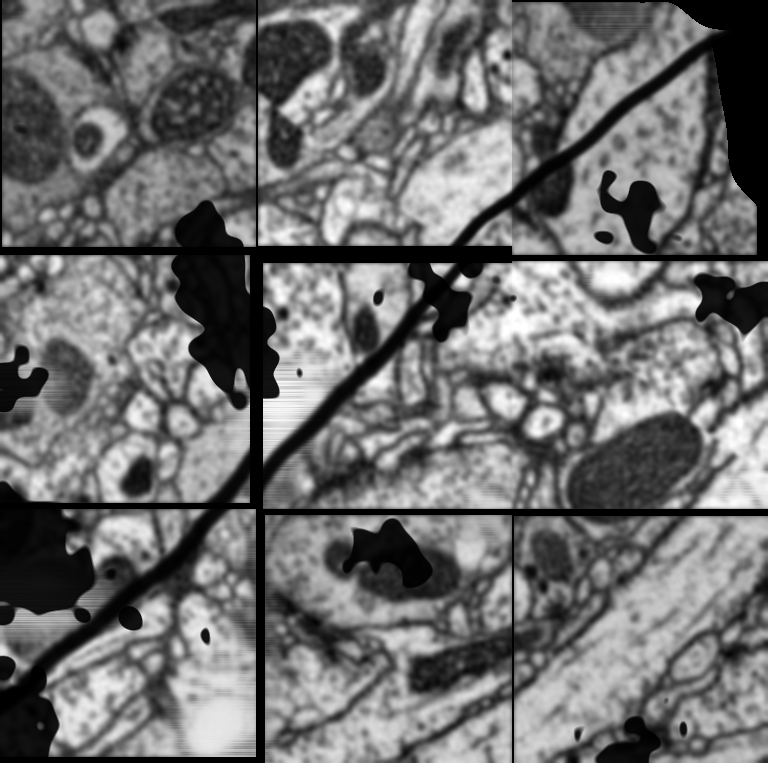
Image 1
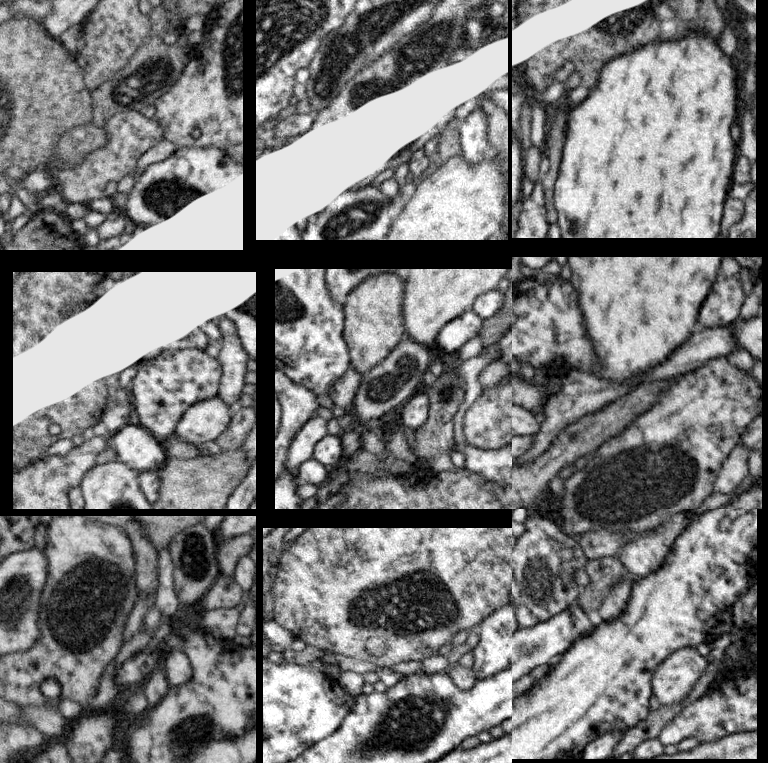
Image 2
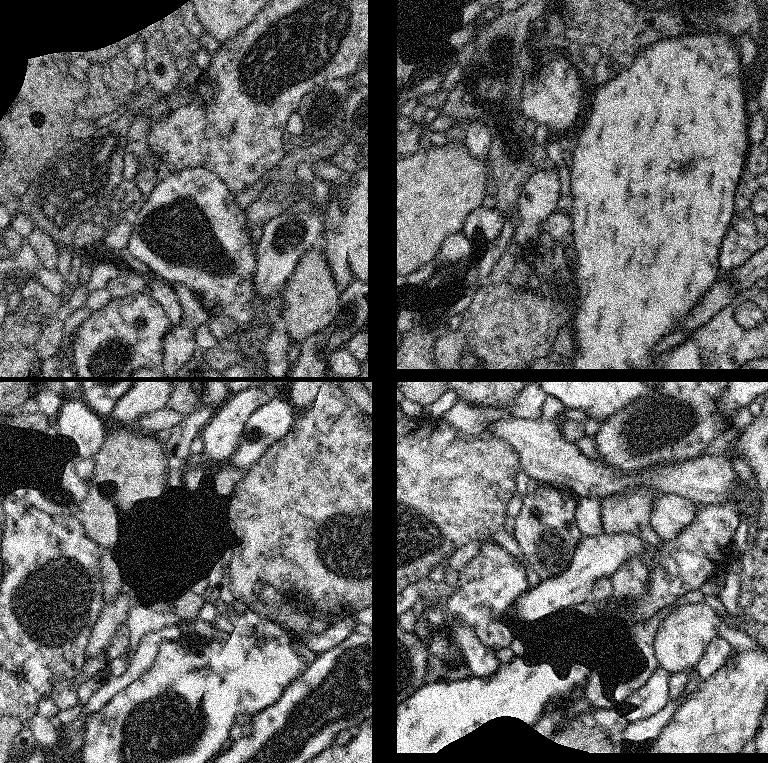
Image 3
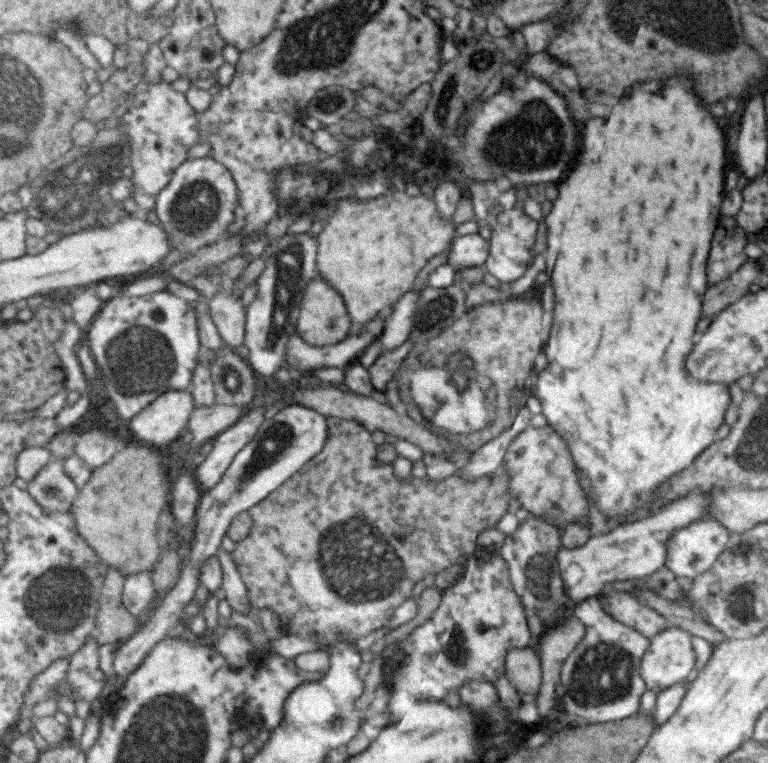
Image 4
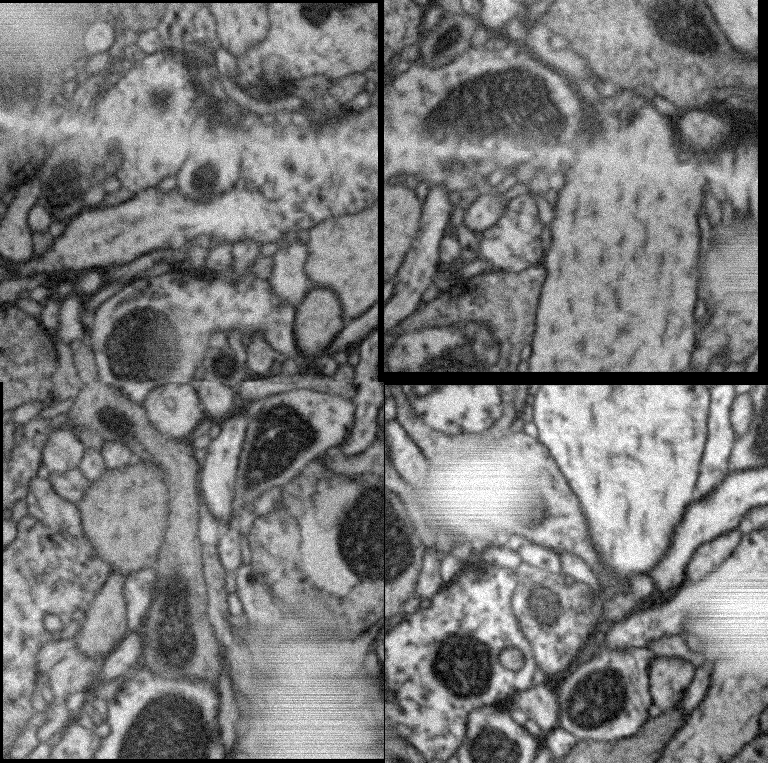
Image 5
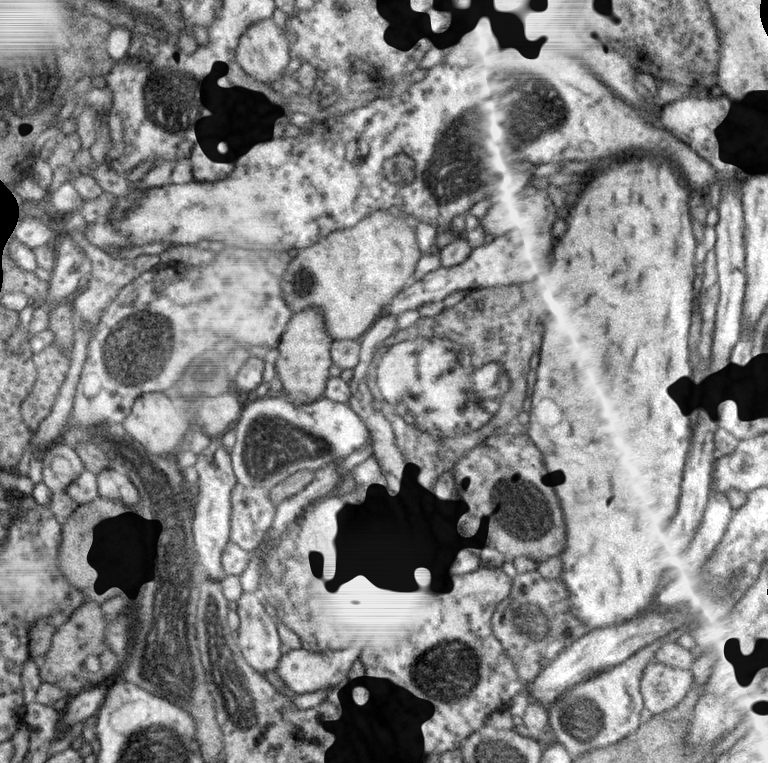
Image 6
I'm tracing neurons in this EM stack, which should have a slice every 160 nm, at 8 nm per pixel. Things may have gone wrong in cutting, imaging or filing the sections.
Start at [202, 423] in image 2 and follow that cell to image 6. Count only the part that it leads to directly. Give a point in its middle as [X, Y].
[161, 424]

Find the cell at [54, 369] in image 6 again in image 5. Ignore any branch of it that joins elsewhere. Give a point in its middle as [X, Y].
[67, 381]

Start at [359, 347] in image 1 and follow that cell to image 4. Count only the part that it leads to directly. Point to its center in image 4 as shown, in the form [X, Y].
[323, 321]

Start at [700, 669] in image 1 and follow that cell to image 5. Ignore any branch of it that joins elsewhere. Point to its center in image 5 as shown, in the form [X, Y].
[668, 678]

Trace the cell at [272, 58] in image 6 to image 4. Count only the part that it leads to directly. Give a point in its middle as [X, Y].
[248, 4]

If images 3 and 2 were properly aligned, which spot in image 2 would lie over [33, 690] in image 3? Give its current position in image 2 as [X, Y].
[61, 702]

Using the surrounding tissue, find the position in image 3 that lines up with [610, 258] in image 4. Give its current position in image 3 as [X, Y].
[623, 242]

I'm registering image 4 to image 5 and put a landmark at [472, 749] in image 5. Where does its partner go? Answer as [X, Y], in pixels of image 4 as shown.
[468, 734]

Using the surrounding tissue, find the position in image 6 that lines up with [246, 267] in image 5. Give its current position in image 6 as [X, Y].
[248, 273]

